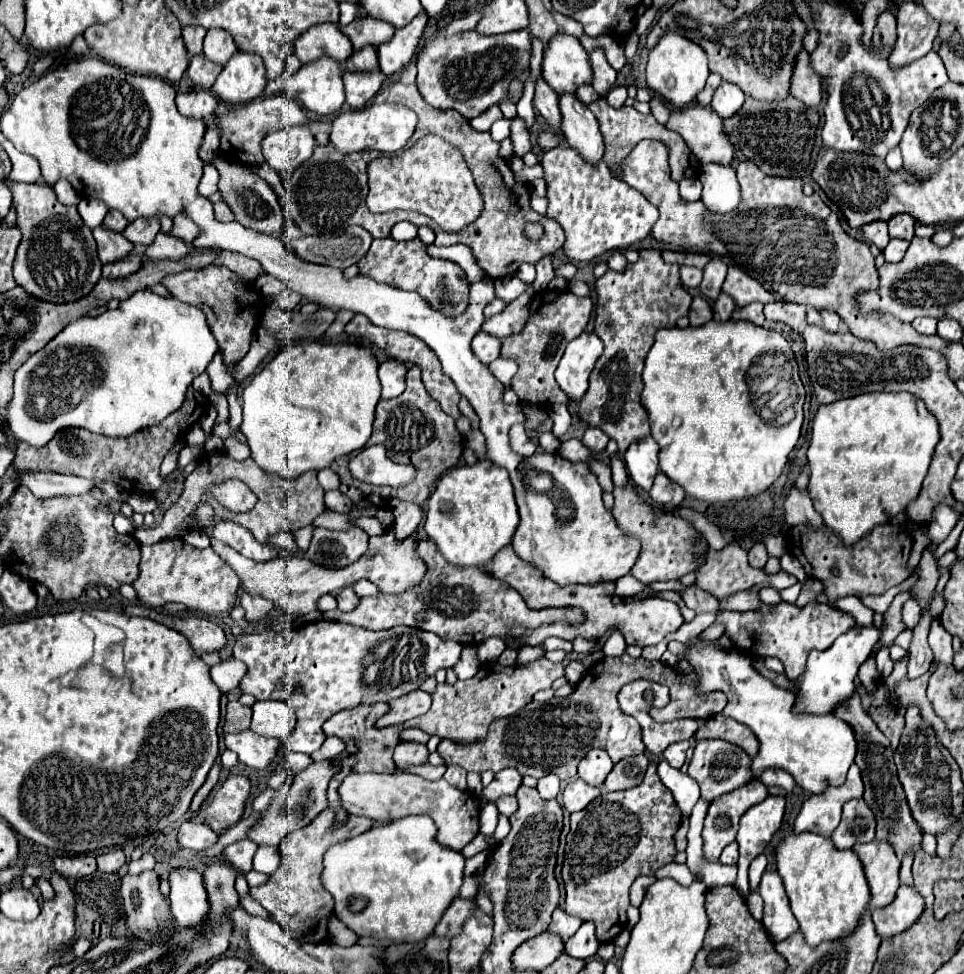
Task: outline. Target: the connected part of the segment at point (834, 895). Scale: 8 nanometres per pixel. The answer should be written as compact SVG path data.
M814 832L788 834L776 846L776 866L784 880L790 908L804 932L806 942L816 948L822 940L848 936L868 908L870 888L856 852L834 848L832 840Z

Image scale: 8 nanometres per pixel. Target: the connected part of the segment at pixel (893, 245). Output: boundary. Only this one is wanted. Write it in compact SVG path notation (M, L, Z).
M898 238L890 240L890 244L888 244L886 250L882 252L884 258L886 258L886 262L898 262L898 260L902 260L904 254L906 254L908 244L910 244L908 240L898 240Z

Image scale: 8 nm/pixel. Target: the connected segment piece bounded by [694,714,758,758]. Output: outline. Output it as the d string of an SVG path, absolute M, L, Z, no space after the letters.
M718 714L718 716L710 716L706 722L702 722L694 734L696 740L704 740L704 738L722 738L728 742L738 744L740 748L746 750L746 754L750 758L754 758L758 754L758 738L754 736L754 732L750 732L750 728L746 728L744 724Z

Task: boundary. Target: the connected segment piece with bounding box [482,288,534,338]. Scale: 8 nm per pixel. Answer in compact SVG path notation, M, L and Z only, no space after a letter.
M528 288L518 300L508 304L500 314L488 318L482 324L482 330L492 336L498 336L498 338L506 338L506 336L512 336L514 332L522 332L522 328L530 316L528 302L530 302L532 294L534 294L534 288Z

